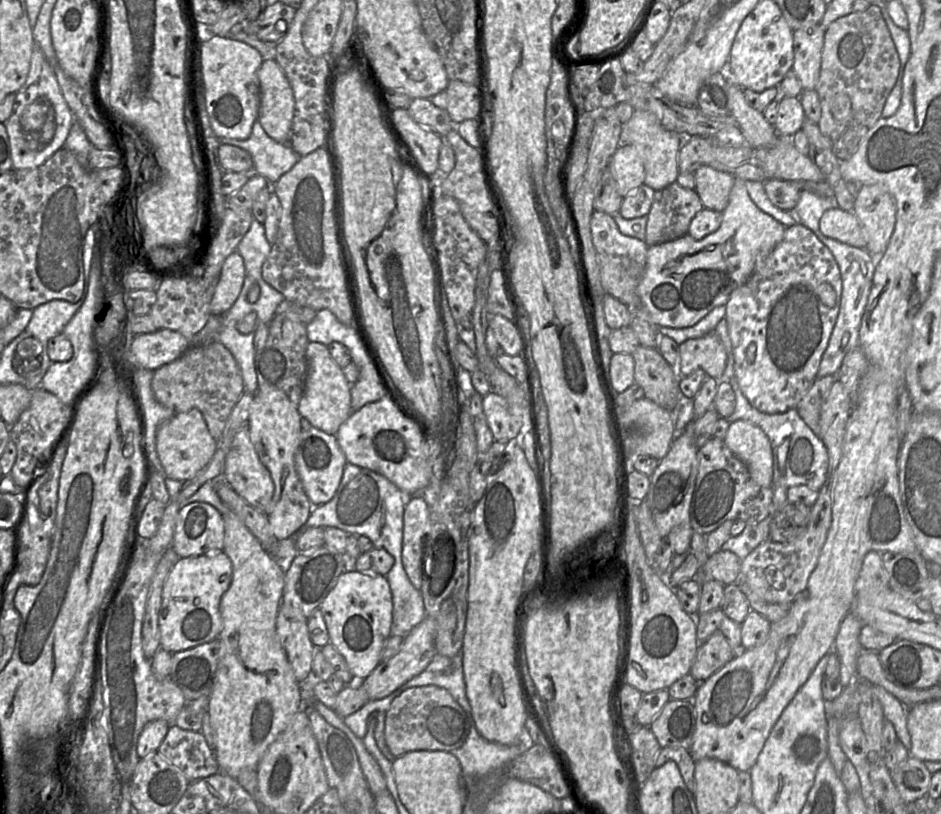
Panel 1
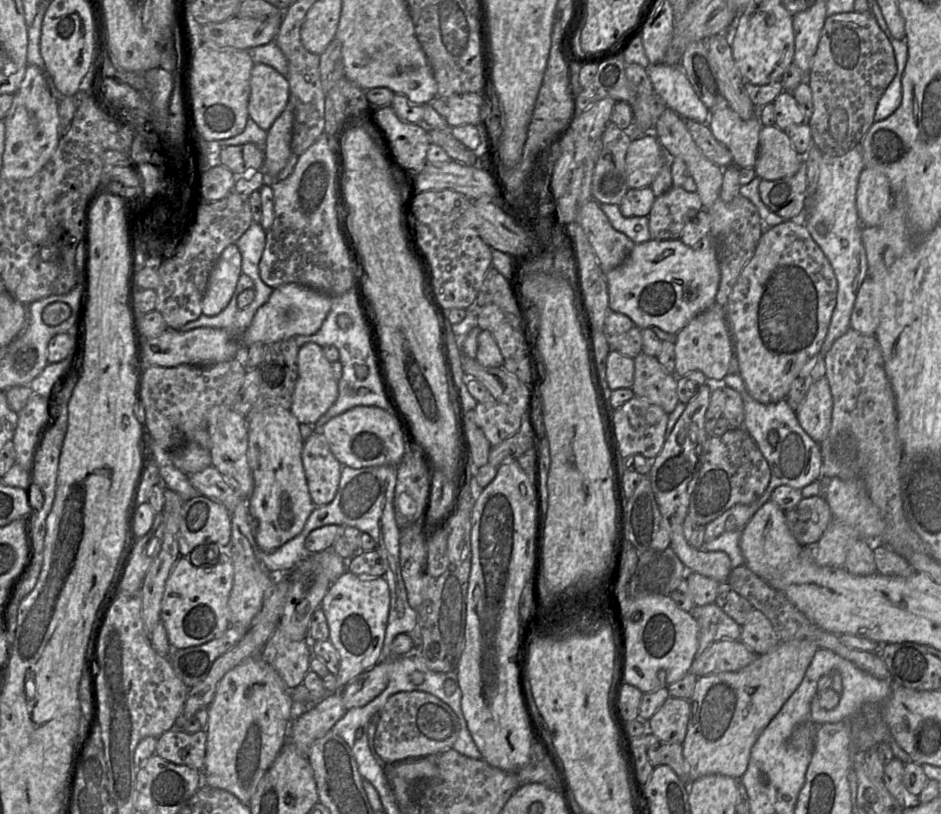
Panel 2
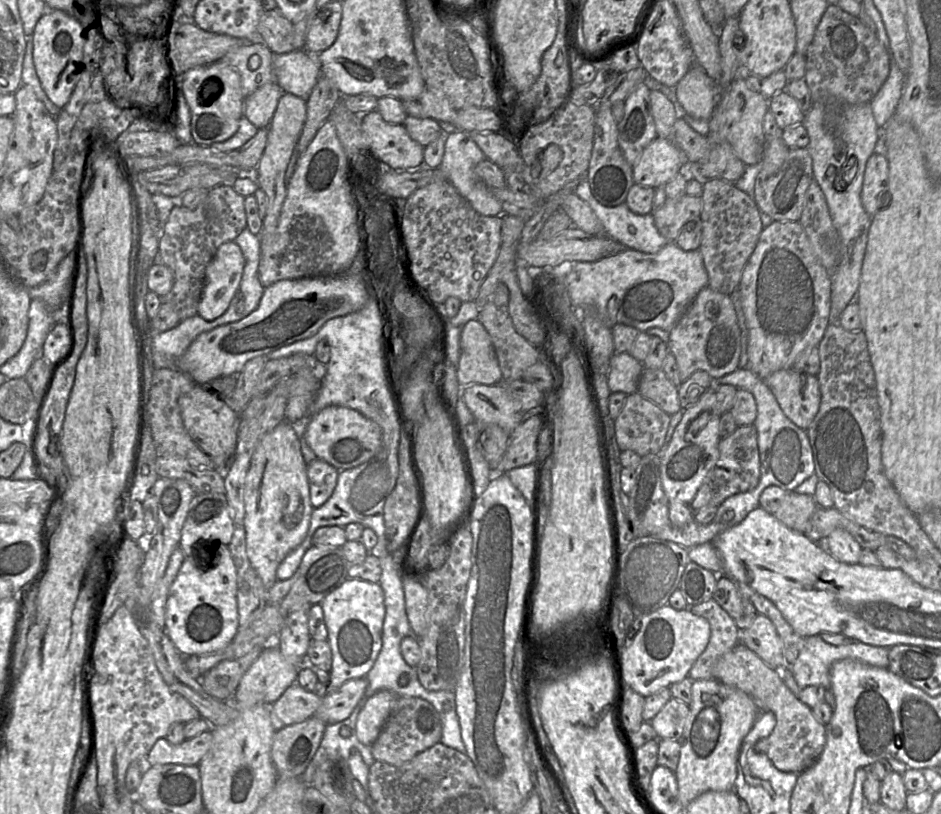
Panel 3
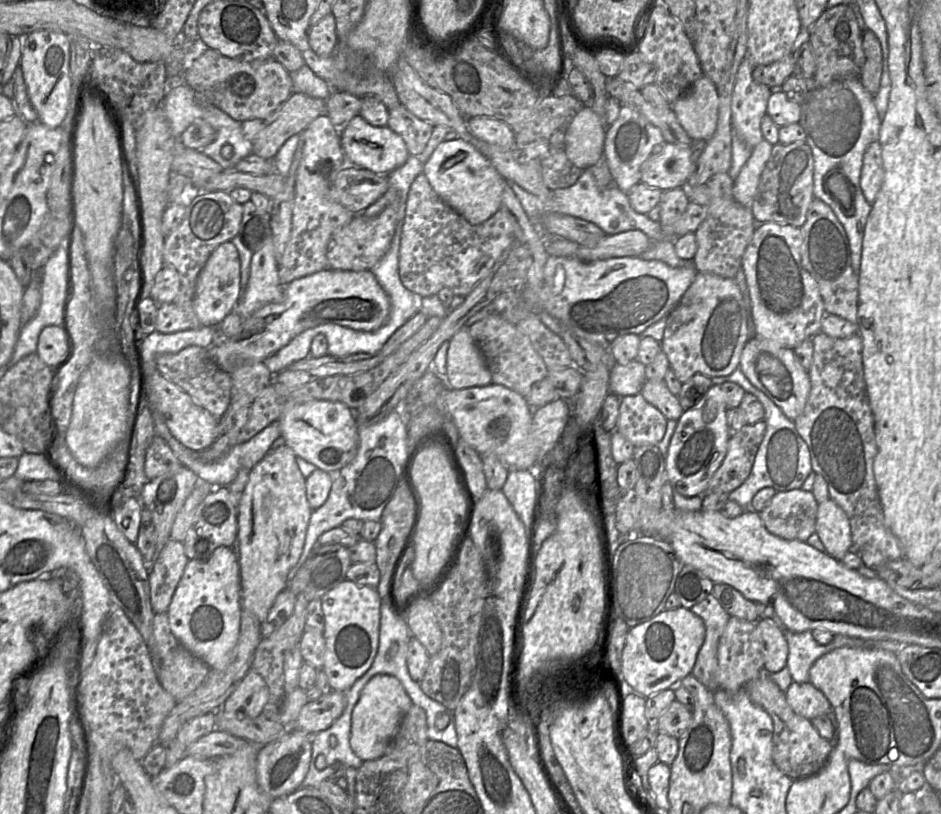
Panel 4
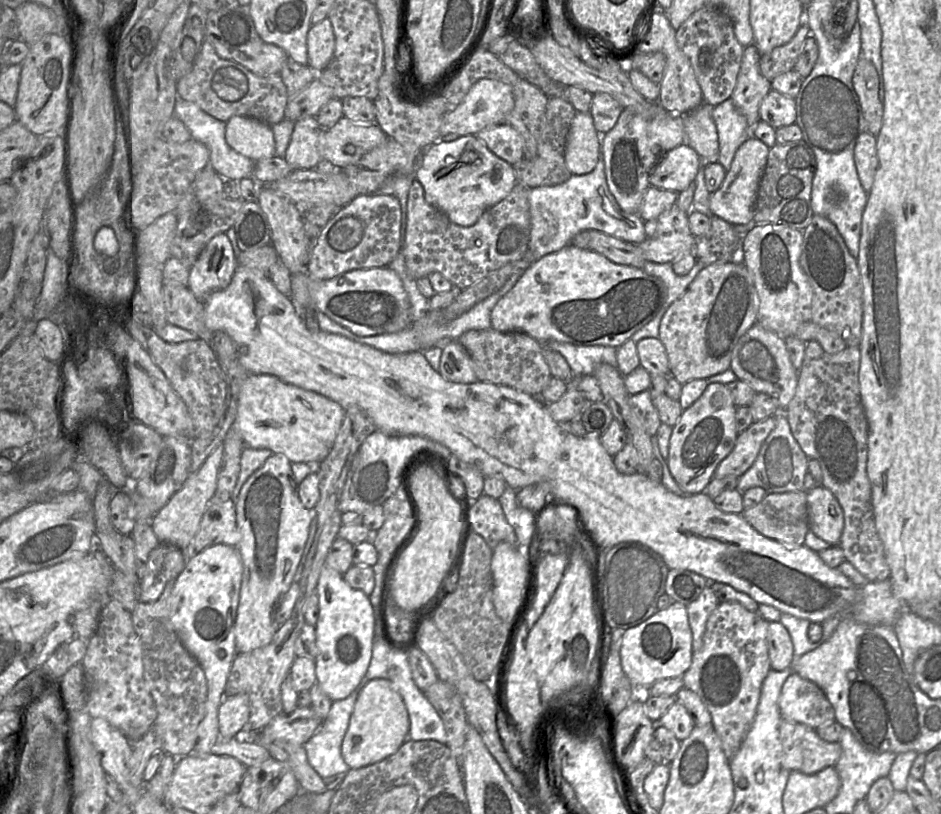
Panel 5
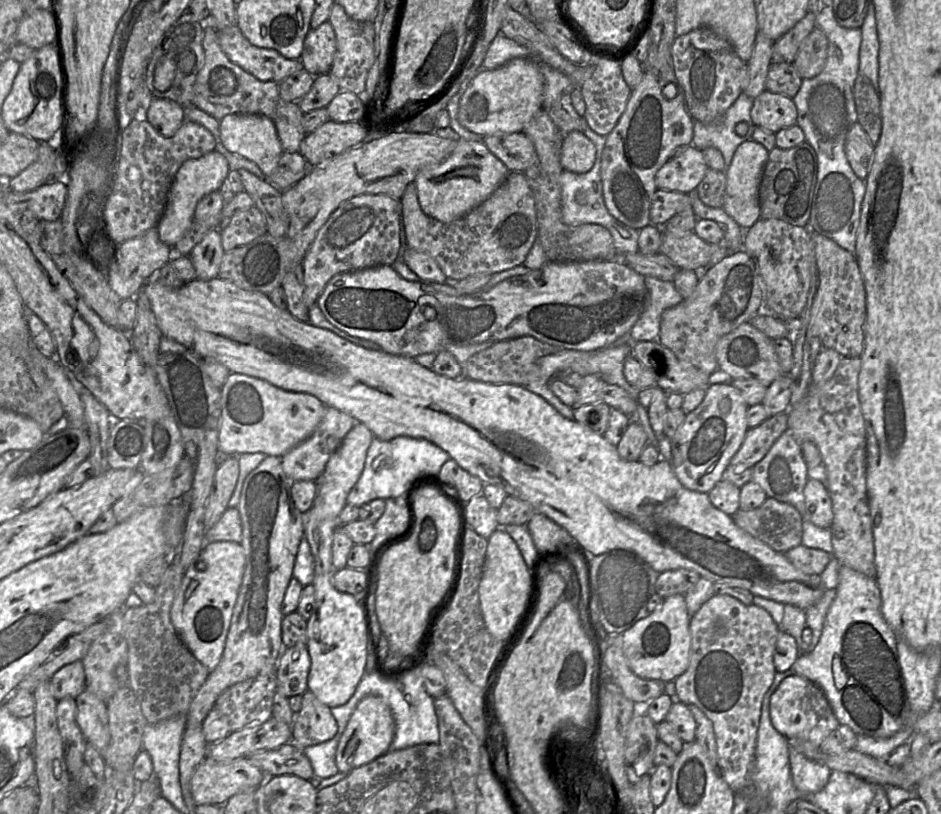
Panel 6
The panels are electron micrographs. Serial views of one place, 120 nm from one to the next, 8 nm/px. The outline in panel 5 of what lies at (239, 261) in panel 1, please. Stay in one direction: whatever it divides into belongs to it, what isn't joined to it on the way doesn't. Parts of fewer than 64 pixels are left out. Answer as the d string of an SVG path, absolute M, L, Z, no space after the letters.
M225 233L214 236L190 269L188 288L204 301L213 292L225 289L232 280L238 263Z

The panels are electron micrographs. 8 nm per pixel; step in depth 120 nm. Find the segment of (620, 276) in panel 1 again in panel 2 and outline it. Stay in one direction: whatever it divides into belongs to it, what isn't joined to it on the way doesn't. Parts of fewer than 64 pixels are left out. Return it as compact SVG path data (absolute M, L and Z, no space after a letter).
M593 198L578 208L575 221L587 236L604 274L619 266L635 246L629 237L612 227Z

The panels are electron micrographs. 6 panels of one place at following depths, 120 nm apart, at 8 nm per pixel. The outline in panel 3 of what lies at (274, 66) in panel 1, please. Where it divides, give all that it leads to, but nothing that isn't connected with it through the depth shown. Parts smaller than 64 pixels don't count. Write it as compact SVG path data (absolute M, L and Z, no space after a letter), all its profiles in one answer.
M276 82L259 87L245 98L243 115L258 129L268 128L283 93Z

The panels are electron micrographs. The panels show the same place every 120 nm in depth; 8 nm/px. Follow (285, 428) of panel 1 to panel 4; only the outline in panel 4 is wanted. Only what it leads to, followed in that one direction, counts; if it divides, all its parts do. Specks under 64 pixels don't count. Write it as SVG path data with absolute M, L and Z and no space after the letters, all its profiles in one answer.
M282 442L249 471L238 504L241 609L251 612L261 623L278 594L287 587L288 573L304 548L312 511L306 495L306 478L297 465L296 455Z

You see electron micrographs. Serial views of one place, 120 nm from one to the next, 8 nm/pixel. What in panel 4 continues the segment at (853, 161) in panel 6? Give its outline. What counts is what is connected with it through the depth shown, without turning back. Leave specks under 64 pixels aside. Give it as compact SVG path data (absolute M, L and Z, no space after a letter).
M878 141L869 145L863 156L860 184L865 199L871 205L875 202L884 178L881 145Z

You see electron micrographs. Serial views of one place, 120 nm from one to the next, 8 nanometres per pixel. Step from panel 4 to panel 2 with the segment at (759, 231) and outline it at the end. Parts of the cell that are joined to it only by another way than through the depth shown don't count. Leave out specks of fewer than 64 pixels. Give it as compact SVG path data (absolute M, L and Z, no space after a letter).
M785 220L776 226L767 227L765 229L753 256L744 266L725 305L726 320L737 354L739 366L738 374L741 376L749 395L757 402L762 404L773 404L780 400L784 400L790 390L792 382L800 374L803 367L810 360L817 357L827 335L832 313L836 305L837 289L838 284L834 270L823 251L811 237L804 223Z

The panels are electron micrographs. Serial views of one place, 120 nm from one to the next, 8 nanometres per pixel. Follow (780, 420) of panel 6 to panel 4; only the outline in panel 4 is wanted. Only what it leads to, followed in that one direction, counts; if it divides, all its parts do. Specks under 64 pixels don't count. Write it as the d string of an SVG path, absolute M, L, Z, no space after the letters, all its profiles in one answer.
M765 421L745 425L731 436L727 453L710 479L704 494L730 493L748 478L766 430Z

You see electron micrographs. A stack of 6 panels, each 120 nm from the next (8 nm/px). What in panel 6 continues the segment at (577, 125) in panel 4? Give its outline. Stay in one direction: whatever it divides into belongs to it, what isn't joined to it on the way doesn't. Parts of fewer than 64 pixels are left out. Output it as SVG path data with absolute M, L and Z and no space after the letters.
M579 131L563 135L560 162L565 171L583 174L592 169L596 159L596 146Z

